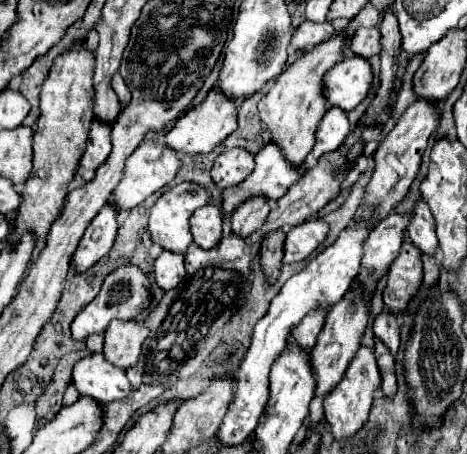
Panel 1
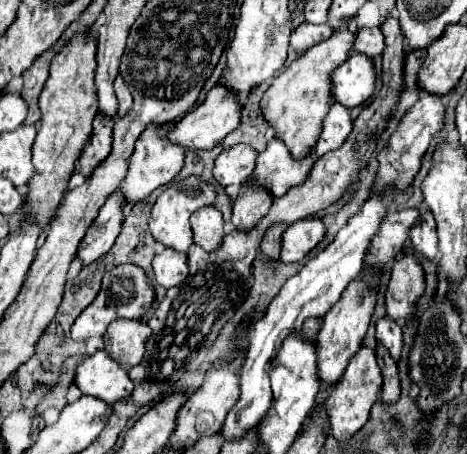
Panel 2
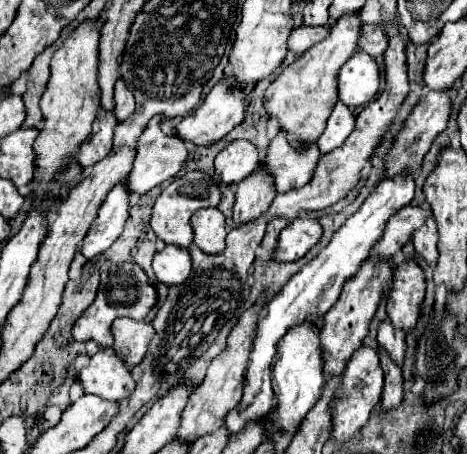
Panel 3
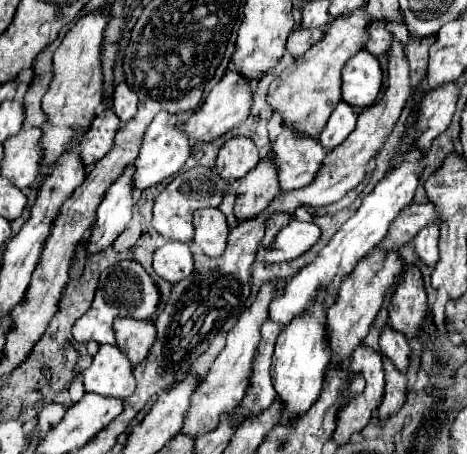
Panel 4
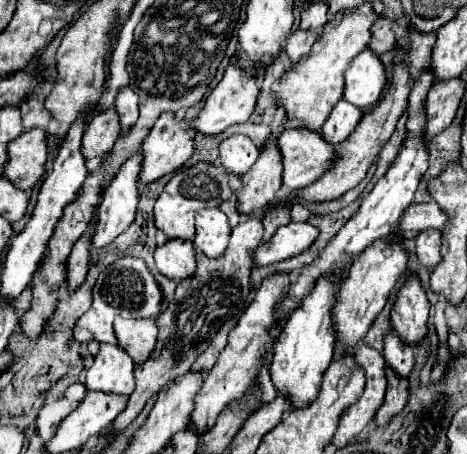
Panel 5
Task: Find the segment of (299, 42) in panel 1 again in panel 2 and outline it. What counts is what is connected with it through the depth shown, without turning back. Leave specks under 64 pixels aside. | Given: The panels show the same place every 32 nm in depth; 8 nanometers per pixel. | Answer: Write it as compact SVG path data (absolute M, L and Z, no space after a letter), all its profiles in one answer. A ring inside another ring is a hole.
M300 24L294 32L292 32L292 38L290 38L290 46L298 52L306 52L308 48L328 40L332 36L332 26L328 24Z

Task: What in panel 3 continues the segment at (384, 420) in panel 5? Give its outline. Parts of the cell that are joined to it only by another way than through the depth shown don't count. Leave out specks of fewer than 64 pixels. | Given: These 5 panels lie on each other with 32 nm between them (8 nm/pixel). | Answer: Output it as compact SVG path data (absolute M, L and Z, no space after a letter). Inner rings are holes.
M384 348L378 350L378 356L380 356L380 366L384 370L384 390L382 390L380 408L388 412L402 402L402 374L400 368L388 356L388 352L384 352Z

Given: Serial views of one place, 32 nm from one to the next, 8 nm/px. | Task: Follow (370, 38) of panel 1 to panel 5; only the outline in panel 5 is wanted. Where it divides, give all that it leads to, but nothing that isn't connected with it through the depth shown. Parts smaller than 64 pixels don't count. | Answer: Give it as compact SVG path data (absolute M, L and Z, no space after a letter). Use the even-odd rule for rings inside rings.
M382 16L382 18L372 26L372 30L370 30L370 32L372 32L372 40L370 40L370 44L368 44L368 48L370 48L372 52L384 54L384 52L388 52L388 50L394 48L396 36L394 36L394 32L392 32L392 24L394 24L392 18Z

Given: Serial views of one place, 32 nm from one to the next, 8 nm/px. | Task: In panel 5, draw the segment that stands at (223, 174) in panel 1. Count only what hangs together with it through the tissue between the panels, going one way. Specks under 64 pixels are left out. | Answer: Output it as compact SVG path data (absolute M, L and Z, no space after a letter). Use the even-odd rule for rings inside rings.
M236 134L236 136L230 136L228 140L224 140L220 144L218 164L228 174L244 176L244 172L248 172L252 168L256 158L258 158L258 148L254 146L254 142L248 136Z

